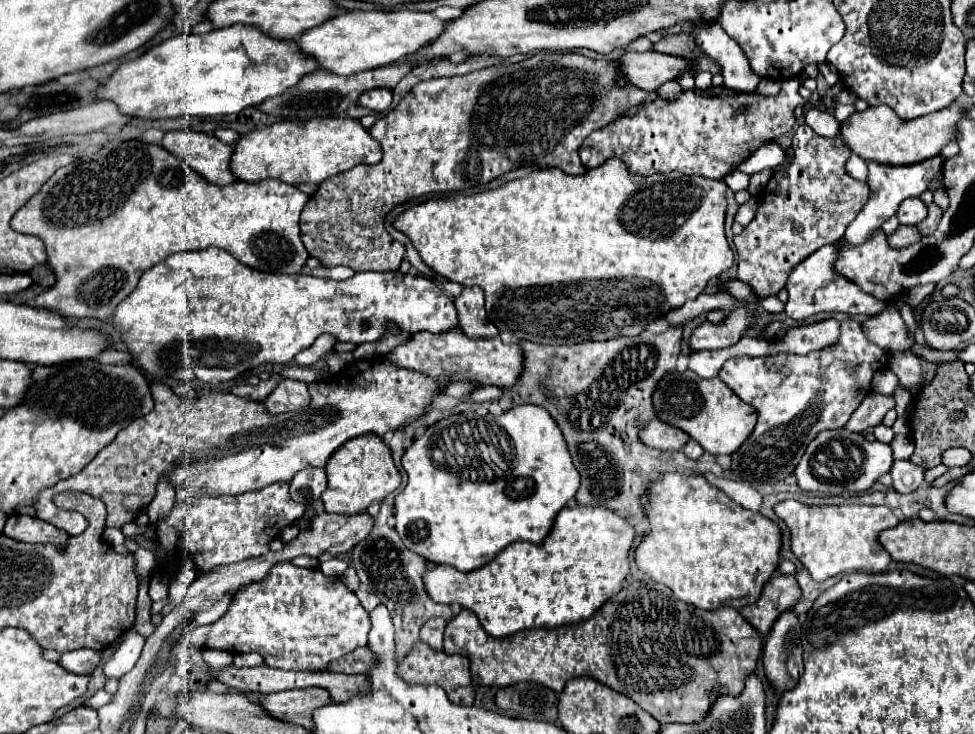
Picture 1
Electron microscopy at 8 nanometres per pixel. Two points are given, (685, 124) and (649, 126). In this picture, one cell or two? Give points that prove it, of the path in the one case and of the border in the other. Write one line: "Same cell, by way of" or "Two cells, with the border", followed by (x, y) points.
Same cell, by way of (674, 131)

